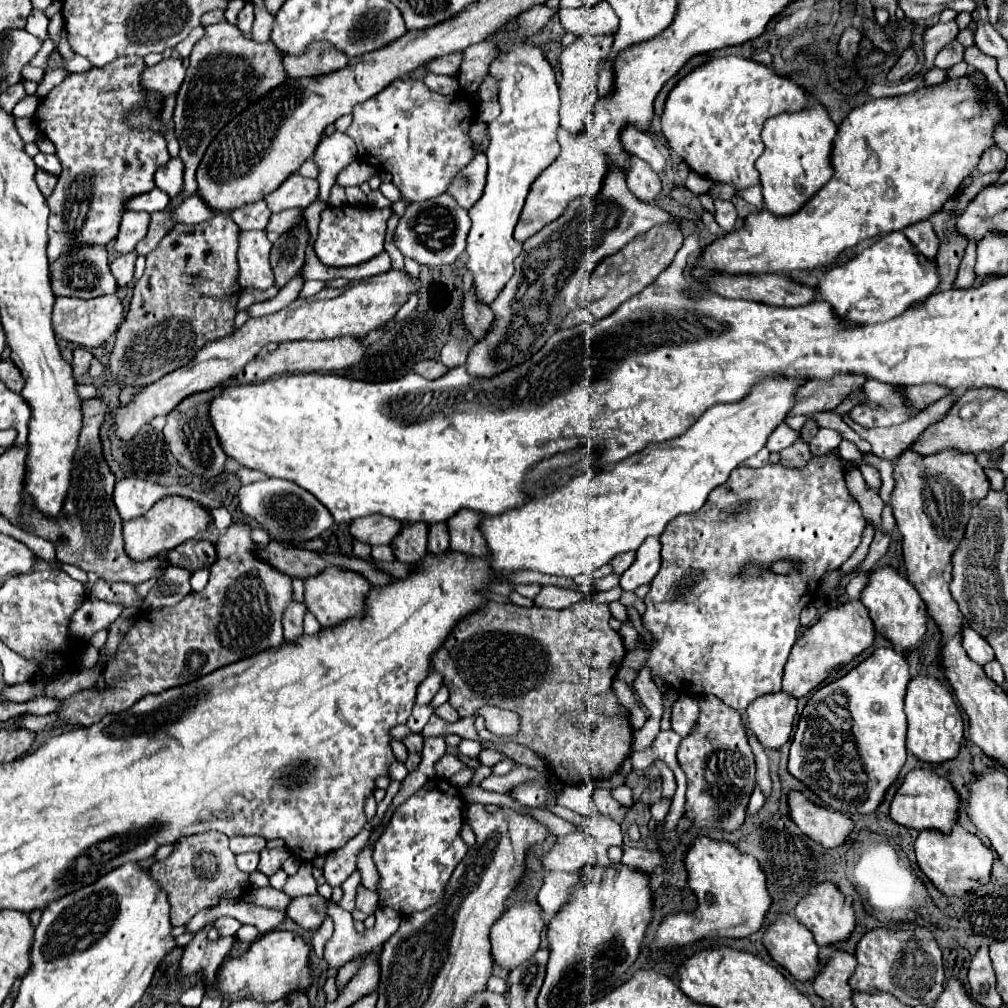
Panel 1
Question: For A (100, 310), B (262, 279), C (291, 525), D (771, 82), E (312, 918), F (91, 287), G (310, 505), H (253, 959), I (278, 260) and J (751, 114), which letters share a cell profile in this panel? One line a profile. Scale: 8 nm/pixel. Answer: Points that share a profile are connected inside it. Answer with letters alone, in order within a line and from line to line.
A
B
C G
D J
E
F
H
I

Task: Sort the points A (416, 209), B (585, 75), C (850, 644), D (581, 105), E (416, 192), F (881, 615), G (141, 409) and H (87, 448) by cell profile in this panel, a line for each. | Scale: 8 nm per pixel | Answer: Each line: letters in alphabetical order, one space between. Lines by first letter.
A
B D
C
E
F
G
H

